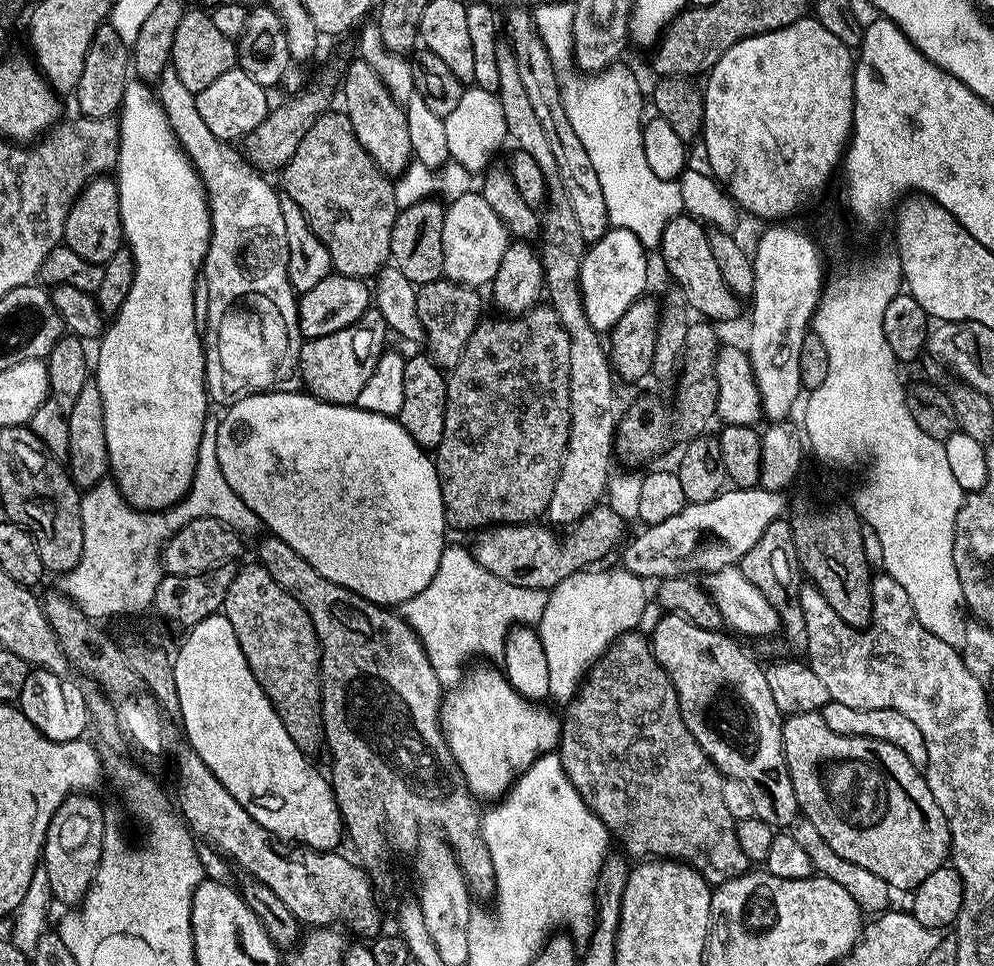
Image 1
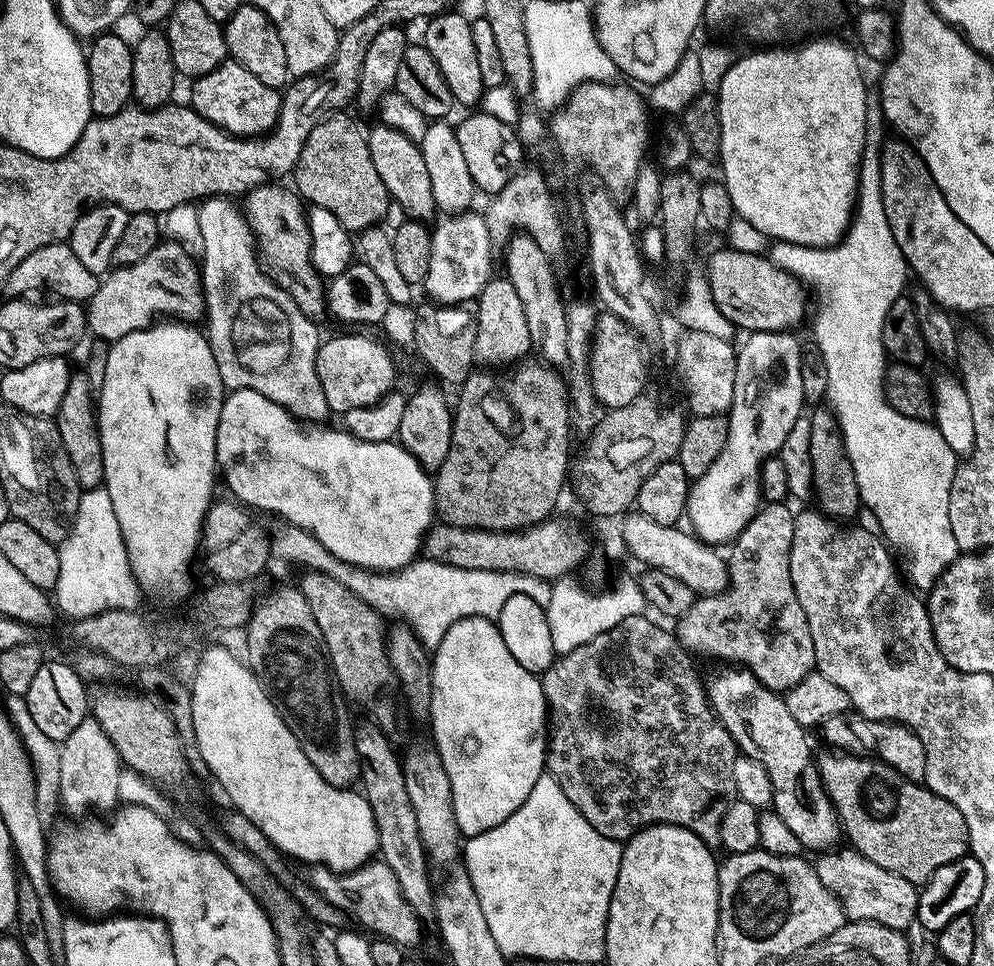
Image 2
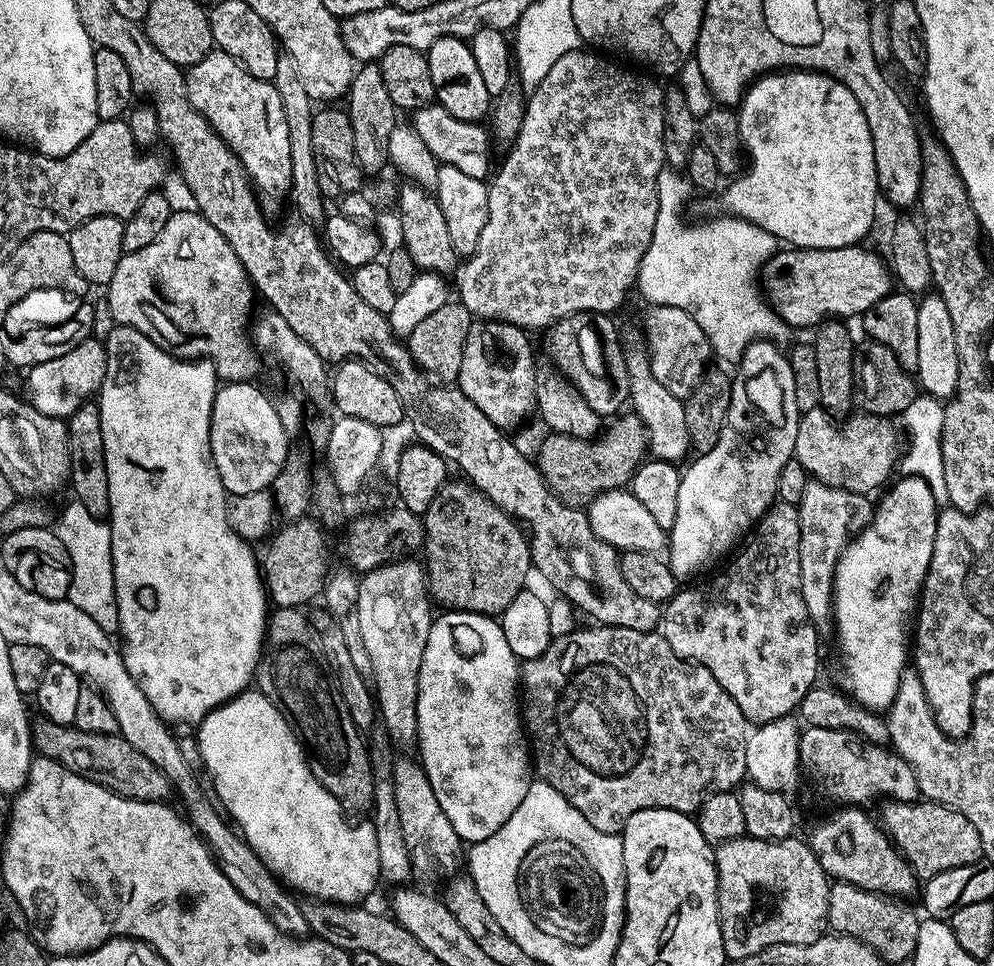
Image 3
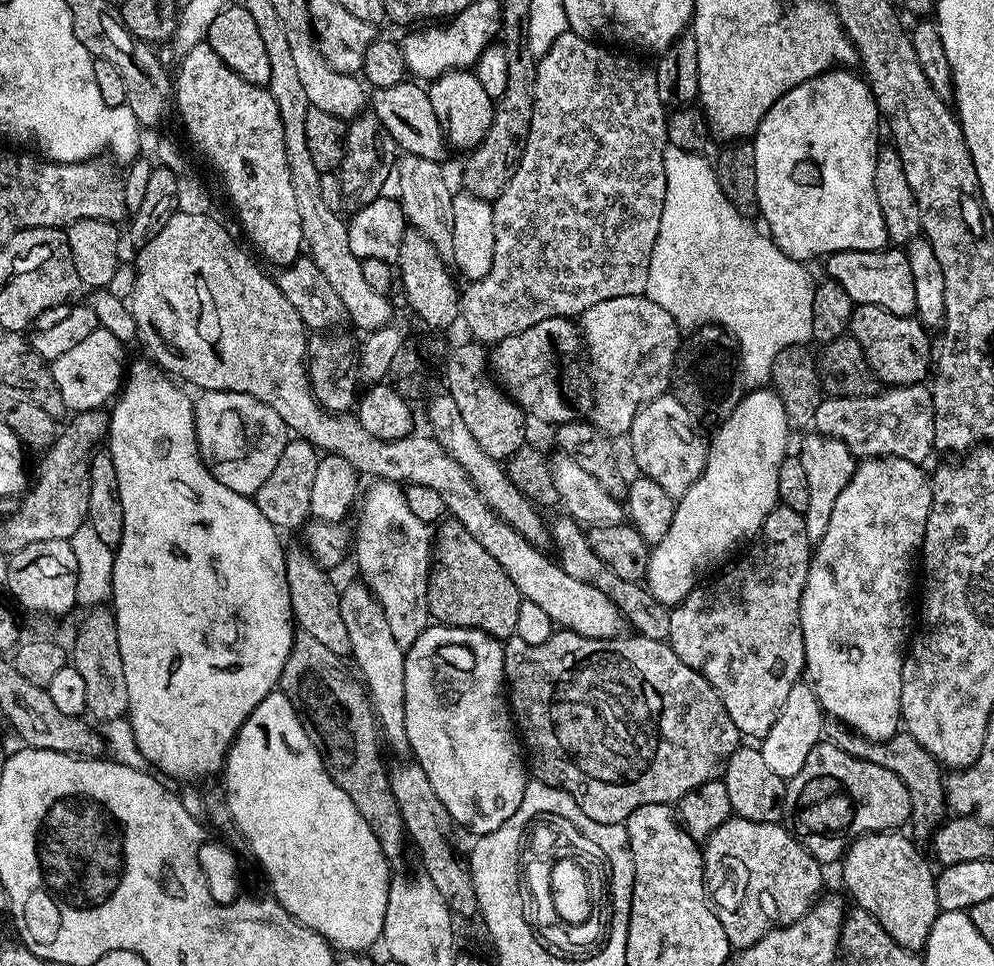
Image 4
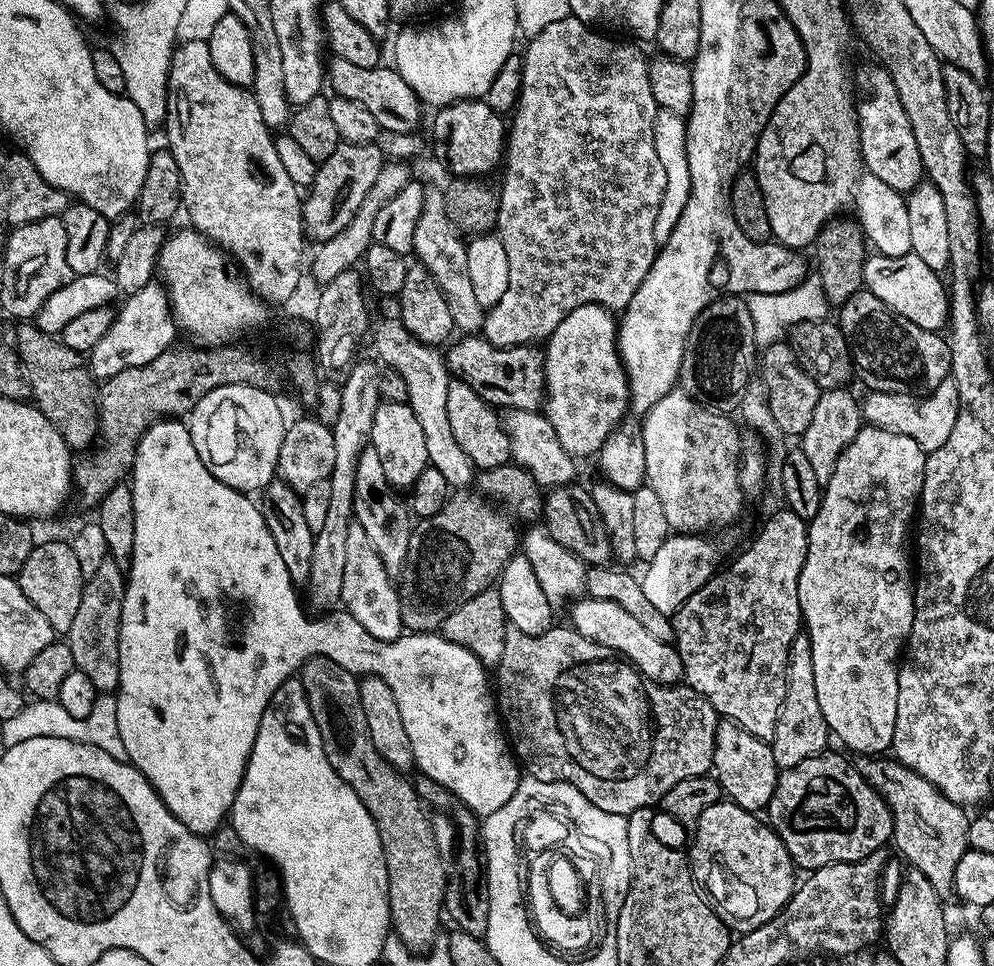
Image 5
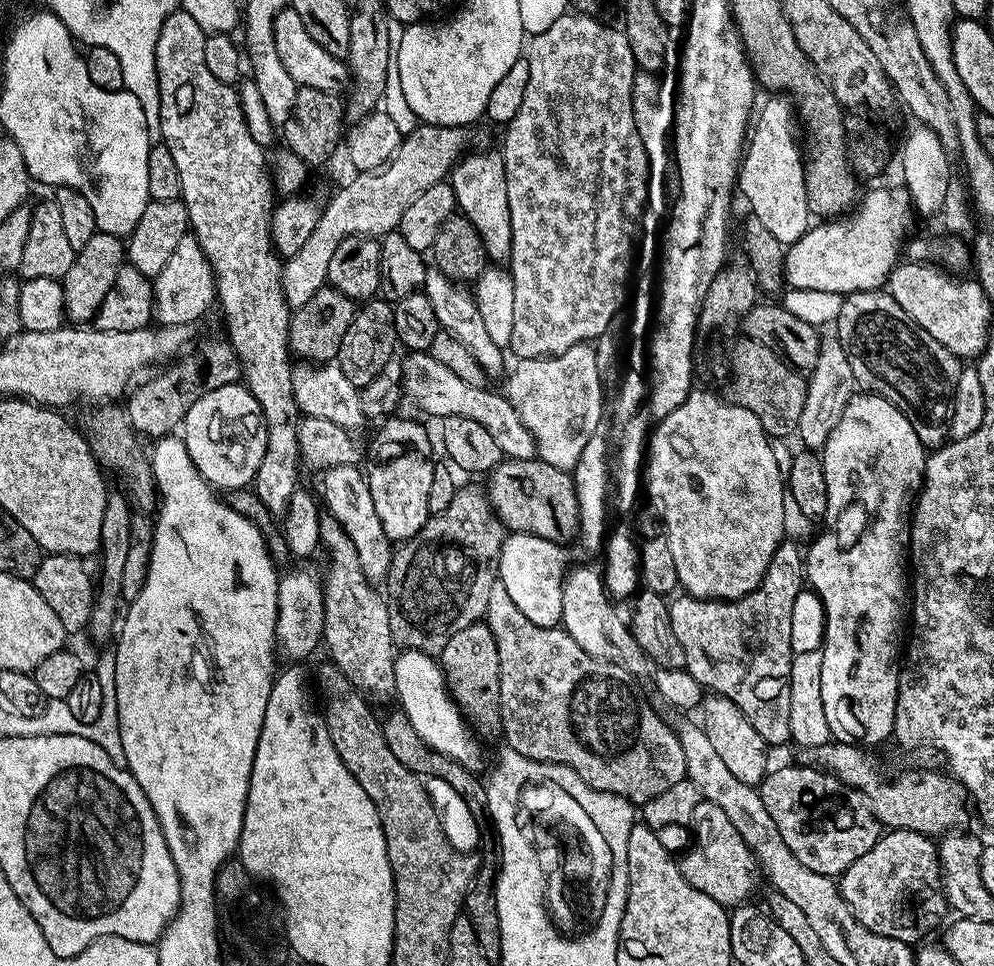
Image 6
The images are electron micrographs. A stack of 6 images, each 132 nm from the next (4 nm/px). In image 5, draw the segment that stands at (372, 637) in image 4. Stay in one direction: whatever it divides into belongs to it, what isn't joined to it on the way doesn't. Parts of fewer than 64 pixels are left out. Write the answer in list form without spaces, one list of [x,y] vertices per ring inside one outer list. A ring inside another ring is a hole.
[[[353,522],[346,534],[346,570],[342,574],[342,594],[339,603],[343,611],[348,612],[358,622],[362,622],[362,630],[379,640],[396,640],[405,631],[400,613],[400,593],[393,577],[388,575],[382,558],[370,546],[370,538],[366,538],[366,530]]]

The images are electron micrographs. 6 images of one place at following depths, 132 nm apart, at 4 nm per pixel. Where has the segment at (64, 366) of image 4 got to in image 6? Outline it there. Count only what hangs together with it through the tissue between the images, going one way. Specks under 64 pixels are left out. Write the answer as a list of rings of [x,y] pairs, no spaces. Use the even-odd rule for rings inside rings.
[[[191,234],[184,235],[166,266],[154,278],[154,316],[161,325],[187,326],[208,312],[216,300],[216,278],[206,254]]]

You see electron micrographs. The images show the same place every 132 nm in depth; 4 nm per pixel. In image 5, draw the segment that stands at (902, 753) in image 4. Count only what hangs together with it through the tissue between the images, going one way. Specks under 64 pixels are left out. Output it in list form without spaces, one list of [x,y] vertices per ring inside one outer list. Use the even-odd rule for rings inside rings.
[[[860,754],[854,760],[858,774],[870,782],[870,786],[884,799],[892,812],[891,843],[909,860],[915,871],[926,874],[926,882],[934,886],[936,895],[947,898],[954,892],[954,870],[968,847],[968,821],[965,805],[955,804],[934,782],[926,782],[922,774],[907,768],[895,758],[877,758],[872,754]]]

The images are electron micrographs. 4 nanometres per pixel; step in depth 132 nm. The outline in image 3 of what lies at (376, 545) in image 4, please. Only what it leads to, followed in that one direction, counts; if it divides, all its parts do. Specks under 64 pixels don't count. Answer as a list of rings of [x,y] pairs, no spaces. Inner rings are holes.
[[[397,558],[363,573],[359,581],[358,631],[362,633],[362,646],[366,646],[366,654],[370,654],[374,666],[378,716],[393,745],[408,748],[412,744],[413,747],[418,734],[418,670],[422,666],[426,638],[434,619],[424,566],[416,558]]]

